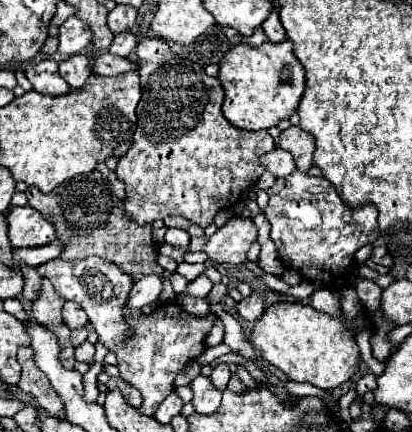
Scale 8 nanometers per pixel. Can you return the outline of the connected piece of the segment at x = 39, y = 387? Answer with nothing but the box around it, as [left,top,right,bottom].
[17,348,63,416]

